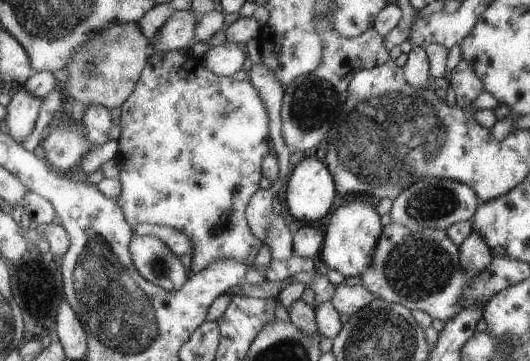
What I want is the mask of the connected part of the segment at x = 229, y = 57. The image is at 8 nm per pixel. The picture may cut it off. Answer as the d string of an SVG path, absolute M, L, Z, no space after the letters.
M229 40L211 46L202 54L204 65L218 76L231 76L245 62L246 53L238 44Z

